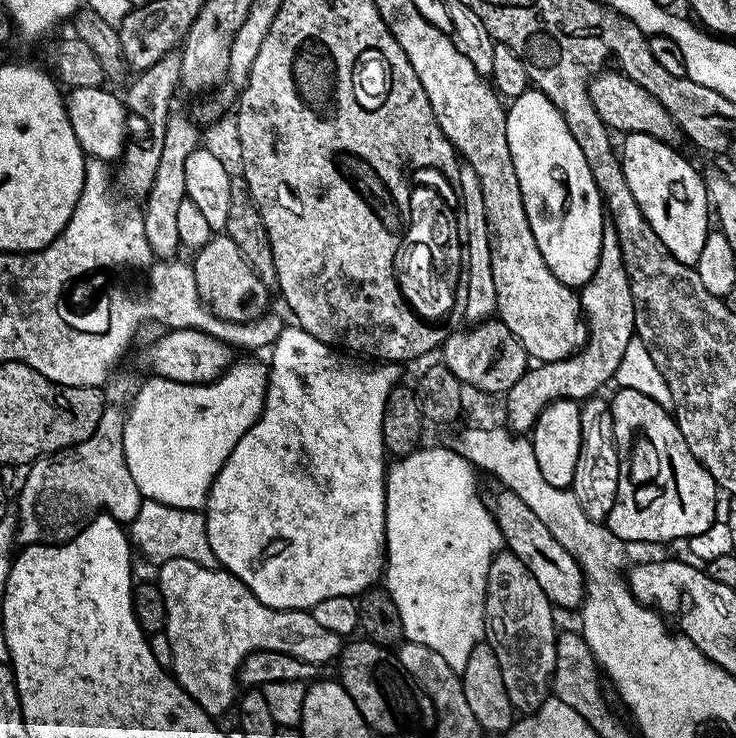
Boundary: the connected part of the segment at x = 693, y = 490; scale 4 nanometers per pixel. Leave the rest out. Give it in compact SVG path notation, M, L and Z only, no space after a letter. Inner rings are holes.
M620 388L617 393L610 403L620 449L620 481L607 528L625 542L645 540L648 544L702 535L716 516L716 479L690 454L669 409L633 388Z

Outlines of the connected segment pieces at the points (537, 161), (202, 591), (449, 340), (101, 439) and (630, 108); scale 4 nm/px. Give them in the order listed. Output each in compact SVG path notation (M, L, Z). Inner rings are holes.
M529 90L507 105L506 142L510 146L510 158L514 162L514 174L518 174L518 186L522 190L522 206L530 222L530 234L534 234L538 250L542 250L546 266L550 266L554 278L558 278L569 288L583 288L598 266L606 209L598 186L590 174L590 166L586 158L582 158L582 150L574 134L570 134L562 114L556 109L554 102L546 98L546 94Z
M171 558L159 565L158 572L162 602L166 602L163 633L172 651L170 671L210 718L217 718L237 703L238 673L251 652L278 650L321 666L339 657L342 637L314 622L311 611L266 606L229 572L207 568L189 558Z
M489 318L483 322L476 322L469 328L472 328L469 332L457 330L445 338L442 345L442 353L444 352L442 362L457 376L462 385L475 390L477 393L500 392L500 394L507 394L510 386L514 386L514 382L518 382L518 378L522 378L522 374L528 371L530 367L528 353L520 344L520 340L514 338L514 334L510 334L510 330L499 318Z
M112 406L105 407L98 430L86 438L86 442L65 448L63 452L51 452L49 456L40 456L27 465L28 477L20 488L20 501L14 509L18 517L18 540L21 545L62 544L71 540L74 533L83 528L93 516L104 513L121 522L131 522L138 514L142 501L134 478L130 478L130 466L126 466L126 454L122 446L124 437L125 413Z
M619 70L608 71L597 72L588 81L590 102L594 102L594 110L598 110L598 118L602 118L604 125L613 133L650 134L650 138L658 138L673 146L679 145L682 133L674 122L674 118L670 118L666 106L662 106L662 102L658 102L658 98L654 98L654 94L642 90L642 86L638 86L638 82L634 82L623 72Z

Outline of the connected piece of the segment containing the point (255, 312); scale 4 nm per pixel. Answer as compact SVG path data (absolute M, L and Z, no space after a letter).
M213 235L206 246L195 249L190 263L194 270L194 282L198 286L200 302L205 304L220 320L229 320L235 324L251 324L269 311L268 296L270 290L258 278L258 274L242 258L242 250L234 246L229 236Z

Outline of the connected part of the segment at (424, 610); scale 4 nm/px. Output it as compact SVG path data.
M421 446L409 456L399 457L396 464L387 469L384 481L384 509L386 510L386 522L384 523L384 551L386 553L386 563L382 573L383 587L390 594L394 606L398 606L398 614L402 618L402 630L404 640L413 640L422 646L430 646L434 654L442 654L446 658L446 666L458 674L463 674L466 670L466 662L470 658L470 650L485 639L484 635L484 599L486 598L486 582L488 581L488 571L490 562L496 557L497 552L501 551L504 539L498 530L498 526L492 517L491 507L479 500L480 492L476 489L477 469L468 463L465 456L452 451L451 447L427 448Z

